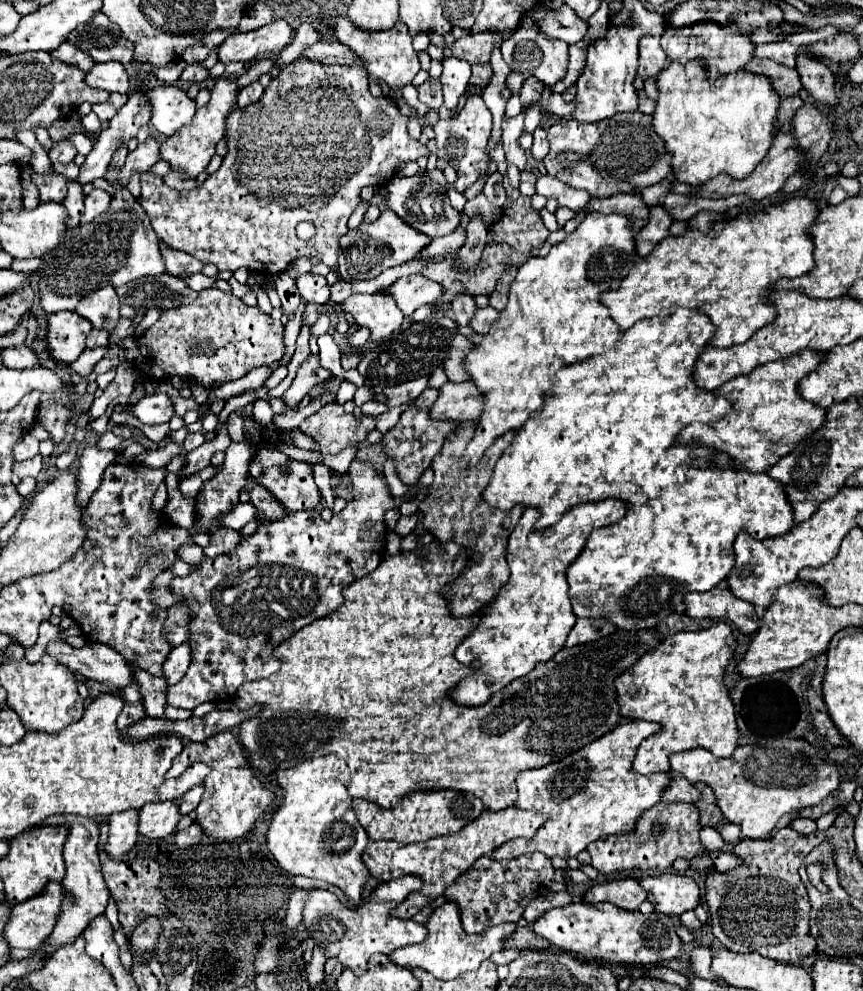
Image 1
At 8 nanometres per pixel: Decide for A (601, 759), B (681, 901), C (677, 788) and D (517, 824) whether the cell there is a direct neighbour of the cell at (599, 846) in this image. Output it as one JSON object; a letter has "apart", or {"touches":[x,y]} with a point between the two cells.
{"A":{"touches":[627,830]},"B":{"touches":[658,874]},"C":{"touches":[675,801]},"D":"apart"}

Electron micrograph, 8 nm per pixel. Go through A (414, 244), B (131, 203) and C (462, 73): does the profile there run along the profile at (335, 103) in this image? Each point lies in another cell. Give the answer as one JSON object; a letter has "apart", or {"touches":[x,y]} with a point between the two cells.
{"A":{"touches":[339,248]},"B":{"touches":[148,219]},"C":"apart"}

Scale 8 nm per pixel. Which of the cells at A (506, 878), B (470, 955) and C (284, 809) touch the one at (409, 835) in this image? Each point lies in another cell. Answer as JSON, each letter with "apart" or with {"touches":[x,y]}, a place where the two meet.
{"A":"apart","B":"apart","C":{"touches":[358,820]}}

